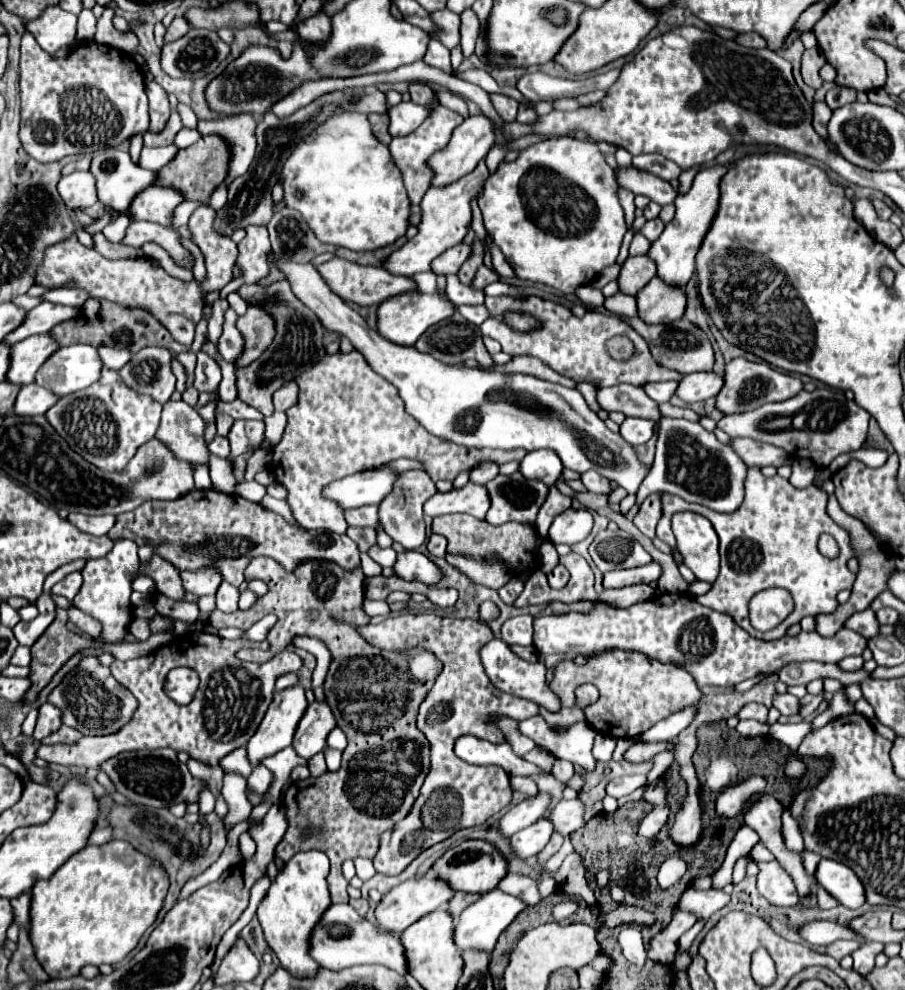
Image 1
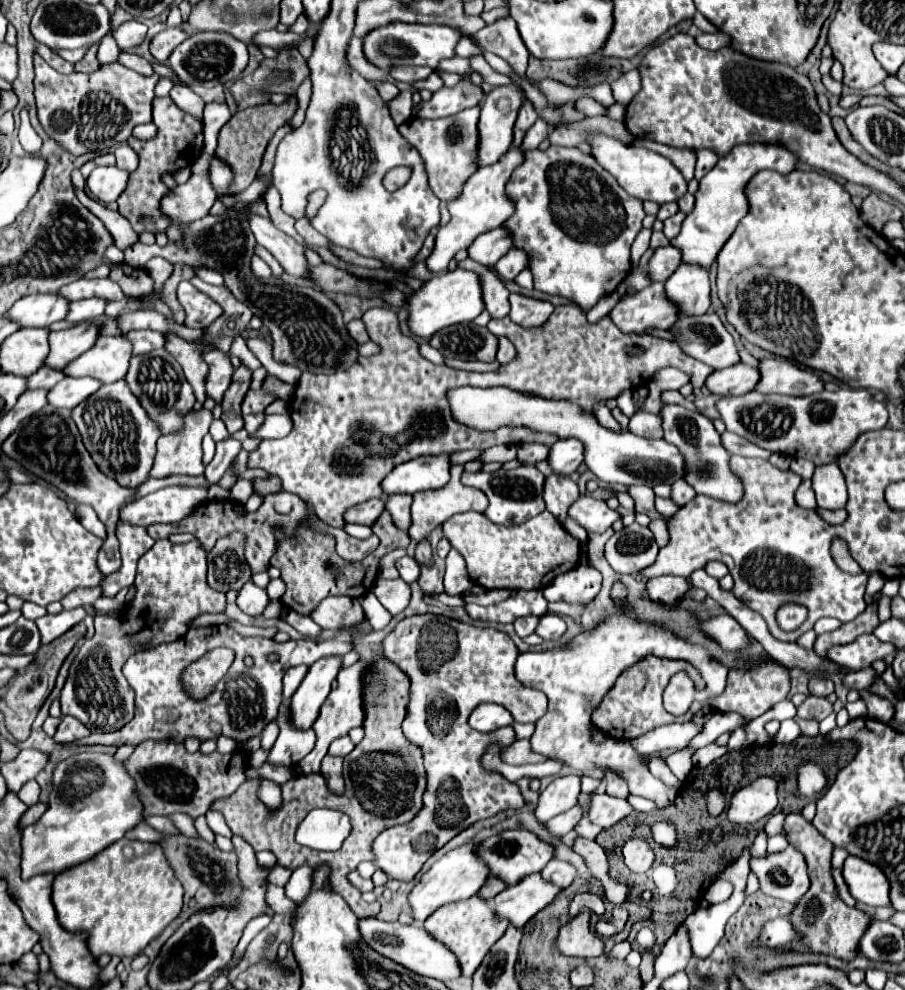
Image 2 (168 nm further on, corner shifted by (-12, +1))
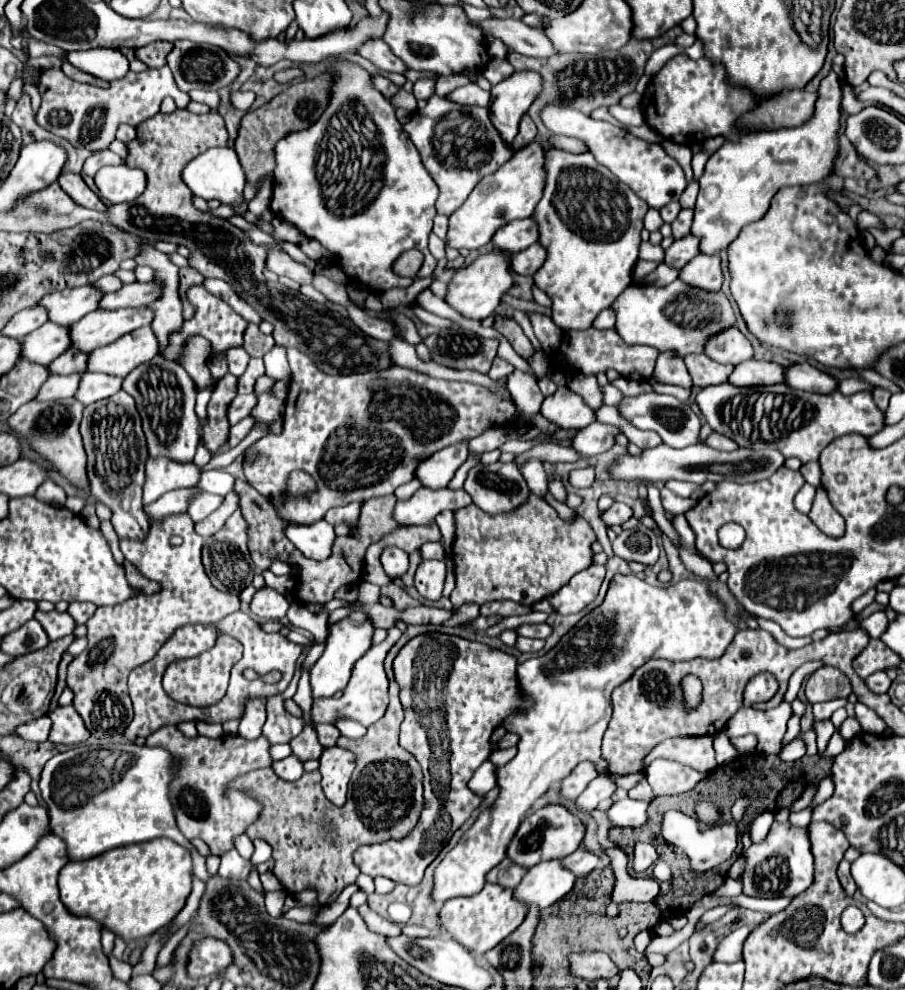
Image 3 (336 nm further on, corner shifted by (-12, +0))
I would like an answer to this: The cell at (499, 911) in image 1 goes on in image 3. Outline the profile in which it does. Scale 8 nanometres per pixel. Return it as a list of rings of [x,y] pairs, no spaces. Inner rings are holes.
[[[543,861],[525,873],[525,879],[513,889],[513,897],[525,907],[545,909],[573,889],[575,877],[561,861]]]

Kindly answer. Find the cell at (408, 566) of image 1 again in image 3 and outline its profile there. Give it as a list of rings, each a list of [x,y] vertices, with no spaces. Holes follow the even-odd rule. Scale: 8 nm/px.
[[[387,547],[381,555],[381,563],[383,563],[383,569],[391,575],[391,577],[401,577],[407,573],[409,569],[409,559],[407,559],[407,553],[397,549],[397,547]]]

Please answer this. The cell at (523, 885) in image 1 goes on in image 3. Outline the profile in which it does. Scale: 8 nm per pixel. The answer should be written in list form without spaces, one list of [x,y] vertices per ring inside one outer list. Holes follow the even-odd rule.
[[[579,847],[575,853],[567,855],[563,859],[565,867],[569,867],[569,871],[573,871],[573,875],[579,879],[579,877],[585,877],[587,873],[591,873],[597,865],[599,865],[599,857],[589,853],[585,847]]]

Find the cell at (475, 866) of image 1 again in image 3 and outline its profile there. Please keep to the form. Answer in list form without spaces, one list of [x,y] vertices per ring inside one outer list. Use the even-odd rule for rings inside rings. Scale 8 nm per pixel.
[[[545,805],[531,811],[531,815],[523,819],[521,827],[517,829],[517,835],[509,843],[507,857],[513,859],[513,863],[521,863],[521,867],[527,869],[535,867],[545,859],[565,859],[581,845],[583,833],[585,833],[583,823],[573,813],[569,813],[563,805]]]

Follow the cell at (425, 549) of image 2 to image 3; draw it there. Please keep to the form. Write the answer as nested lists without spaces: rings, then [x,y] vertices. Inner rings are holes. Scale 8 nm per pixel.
[[[421,559],[415,573],[415,587],[423,599],[437,601],[445,583],[445,561]]]

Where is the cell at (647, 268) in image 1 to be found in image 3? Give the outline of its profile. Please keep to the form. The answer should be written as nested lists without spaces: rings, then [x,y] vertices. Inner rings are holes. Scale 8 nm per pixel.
[[[687,235],[683,239],[677,239],[667,251],[665,251],[665,265],[673,269],[683,269],[695,255],[699,253],[699,243],[693,235]]]

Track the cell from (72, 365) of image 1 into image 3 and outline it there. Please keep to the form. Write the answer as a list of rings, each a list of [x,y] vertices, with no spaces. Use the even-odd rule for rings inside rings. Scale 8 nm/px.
[[[139,327],[121,339],[89,353],[87,371],[127,377],[137,365],[153,359],[159,353],[159,343],[151,327]]]

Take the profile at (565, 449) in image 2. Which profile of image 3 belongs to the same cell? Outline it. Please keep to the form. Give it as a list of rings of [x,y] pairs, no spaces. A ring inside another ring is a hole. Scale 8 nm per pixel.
[[[591,423],[583,429],[579,429],[579,433],[571,439],[571,447],[583,459],[591,459],[591,457],[607,451],[615,443],[617,433],[619,433],[617,427],[603,425],[603,423]]]

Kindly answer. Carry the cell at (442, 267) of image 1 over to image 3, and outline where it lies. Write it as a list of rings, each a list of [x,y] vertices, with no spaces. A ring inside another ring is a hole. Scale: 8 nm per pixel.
[[[519,219],[513,223],[507,223],[505,227],[497,229],[493,235],[491,245],[499,251],[509,251],[509,255],[523,251],[525,247],[533,245],[537,241],[537,223],[533,219]]]

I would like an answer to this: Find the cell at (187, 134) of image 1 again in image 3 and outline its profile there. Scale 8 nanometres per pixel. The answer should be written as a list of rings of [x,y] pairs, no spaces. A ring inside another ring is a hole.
[[[167,65],[161,69],[147,69],[143,73],[129,71],[129,75],[111,81],[107,89],[73,81],[61,69],[45,69],[41,71],[39,93],[41,109],[37,113],[37,123],[53,135],[67,139],[73,147],[85,147],[93,153],[111,145],[119,125],[127,123],[137,127],[137,123],[157,115],[163,97],[171,97],[177,108],[182,109],[191,101],[191,97],[175,85],[173,73]]]

